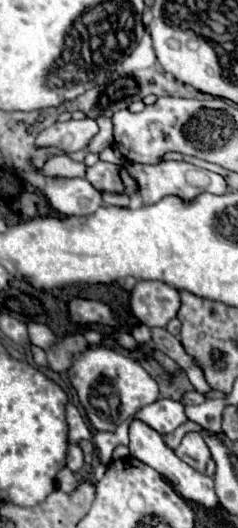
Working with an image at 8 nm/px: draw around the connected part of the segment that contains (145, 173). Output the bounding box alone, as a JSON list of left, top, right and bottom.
[126,162,200,204]

